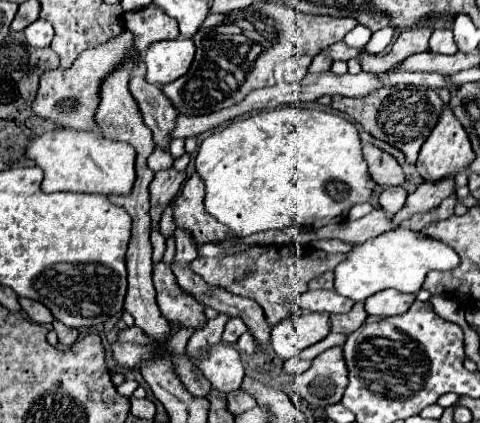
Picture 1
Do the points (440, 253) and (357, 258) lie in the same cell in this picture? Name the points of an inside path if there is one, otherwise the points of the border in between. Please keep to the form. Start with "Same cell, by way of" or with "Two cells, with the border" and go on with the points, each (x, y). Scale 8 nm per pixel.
Same cell, by way of (380, 248)

